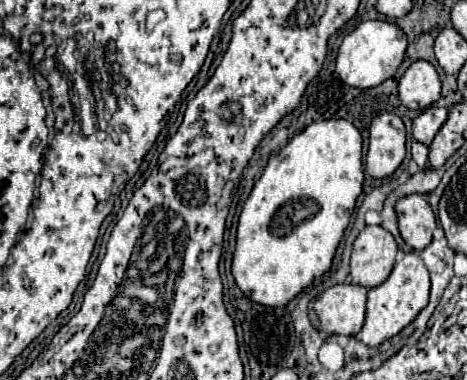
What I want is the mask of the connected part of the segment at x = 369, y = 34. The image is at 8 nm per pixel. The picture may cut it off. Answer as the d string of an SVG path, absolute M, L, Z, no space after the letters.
M364 21L350 35L344 37L344 41L338 49L338 57L336 57L336 73L350 87L358 87L358 89L376 87L376 85L384 83L386 79L394 77L394 73L398 71L398 67L404 61L406 47L408 47L406 35L394 23Z

